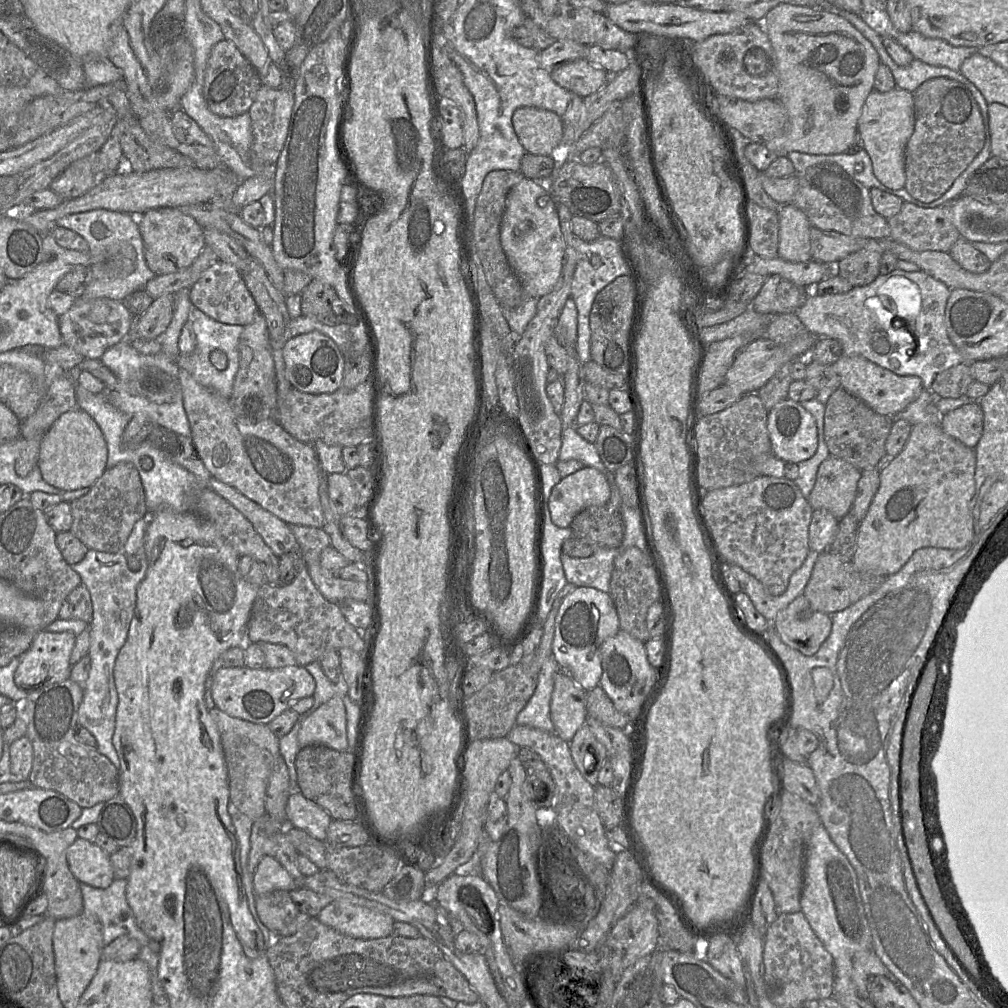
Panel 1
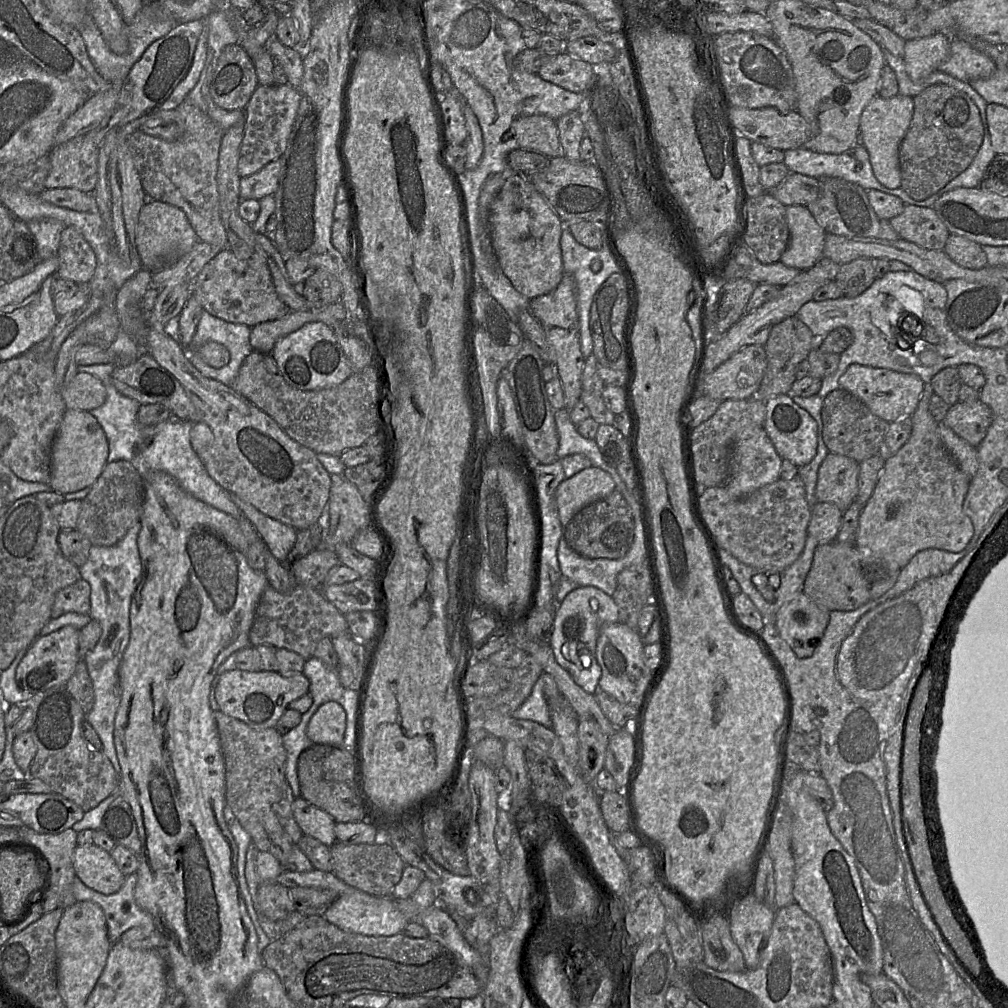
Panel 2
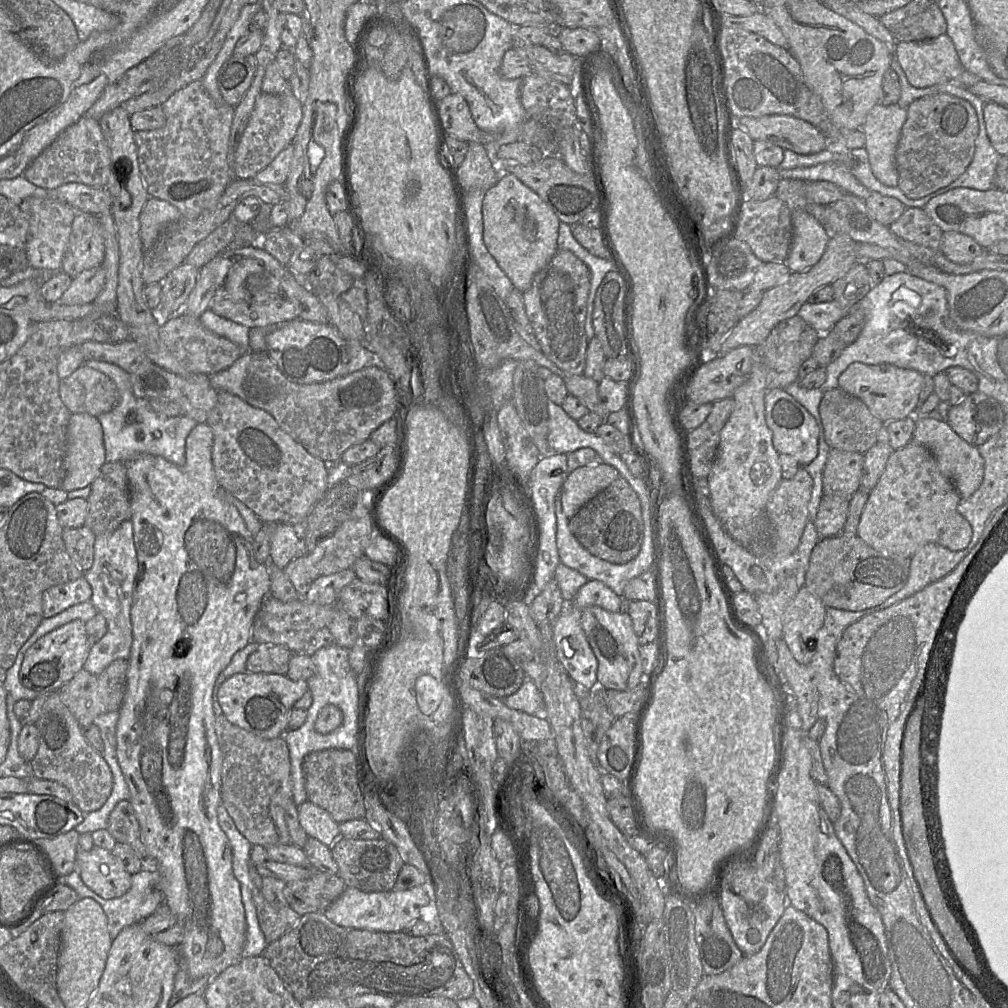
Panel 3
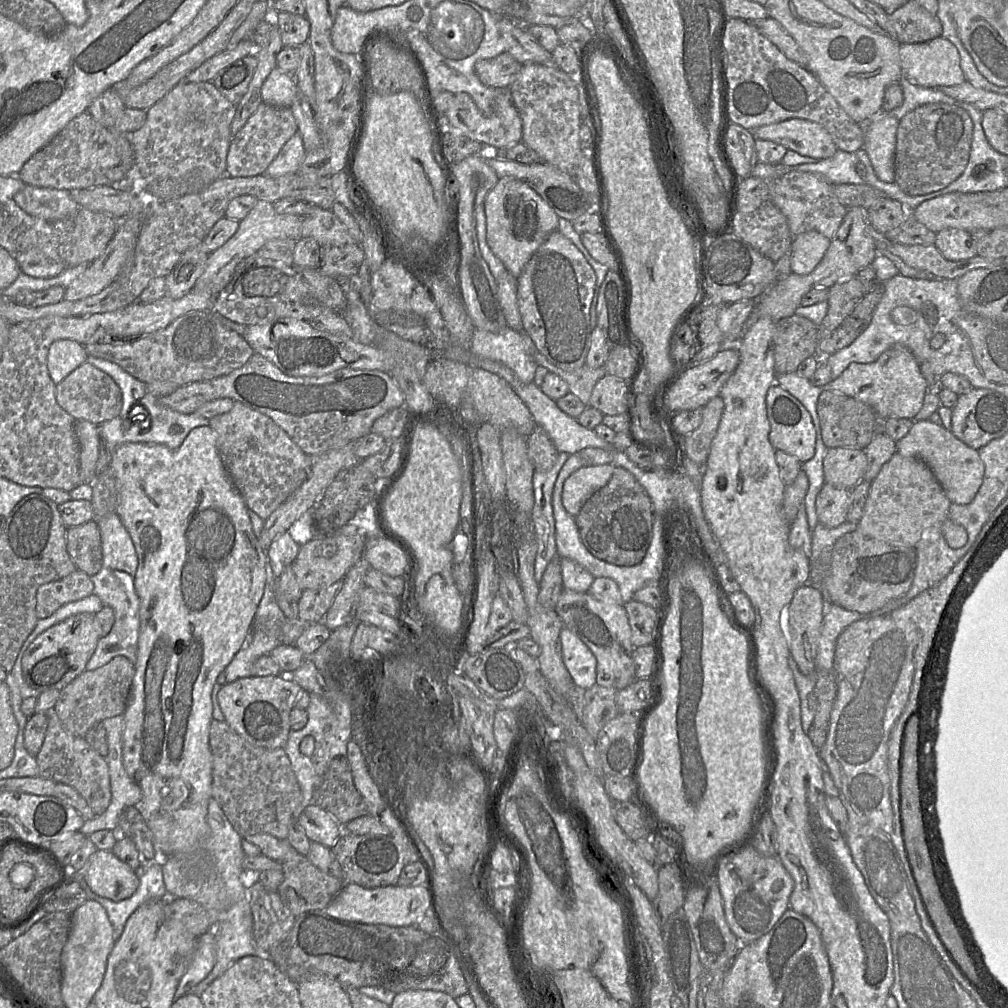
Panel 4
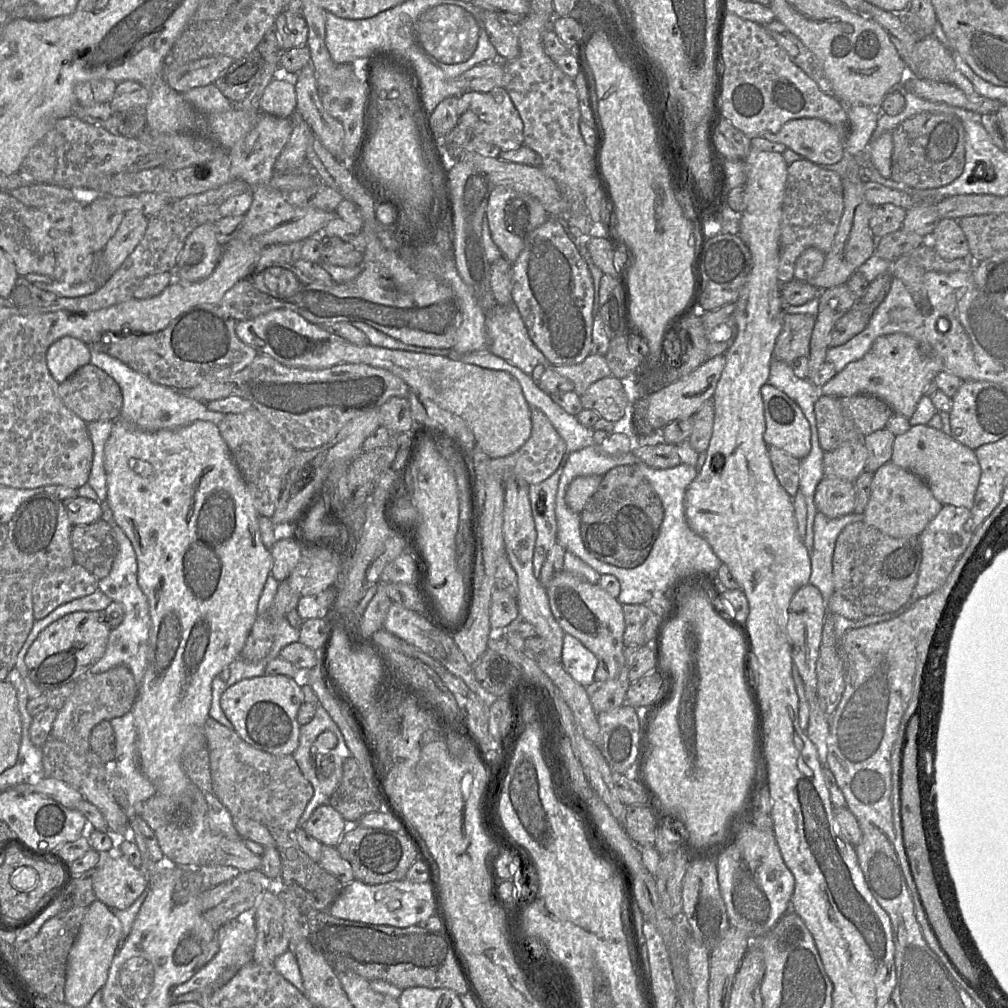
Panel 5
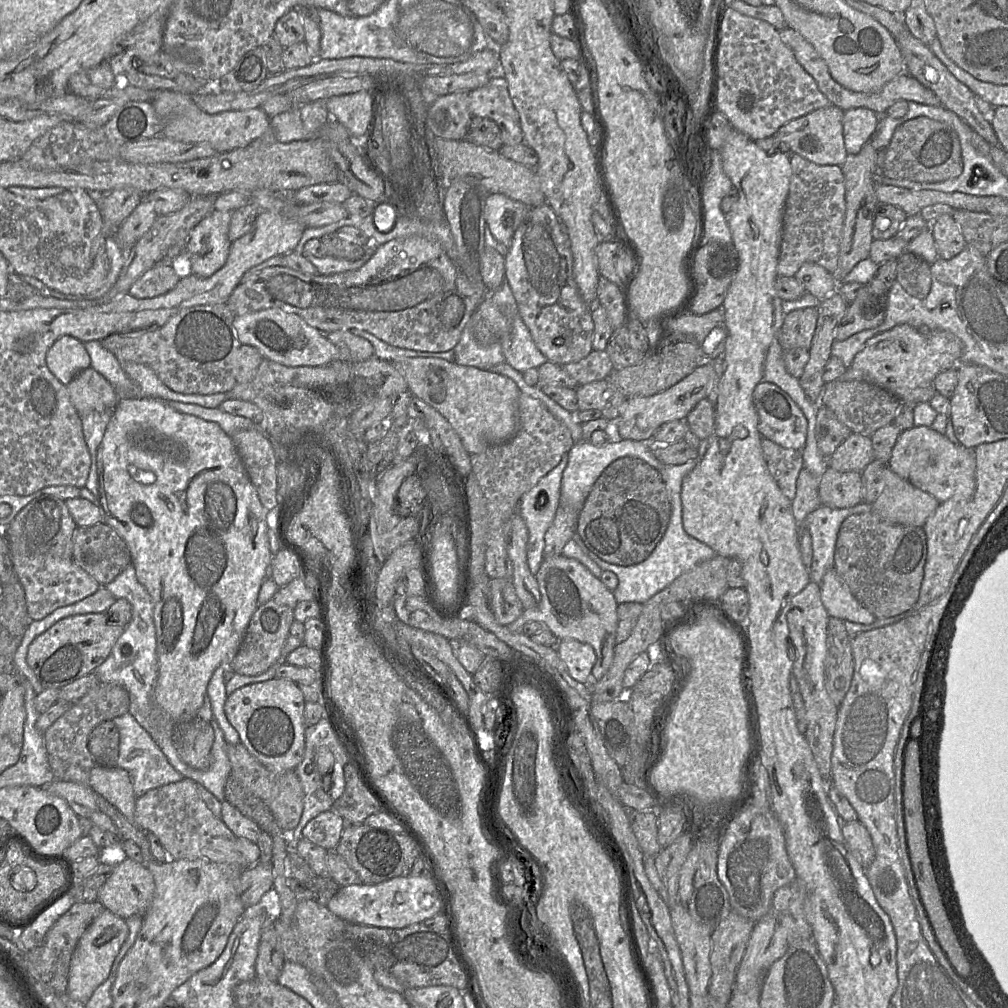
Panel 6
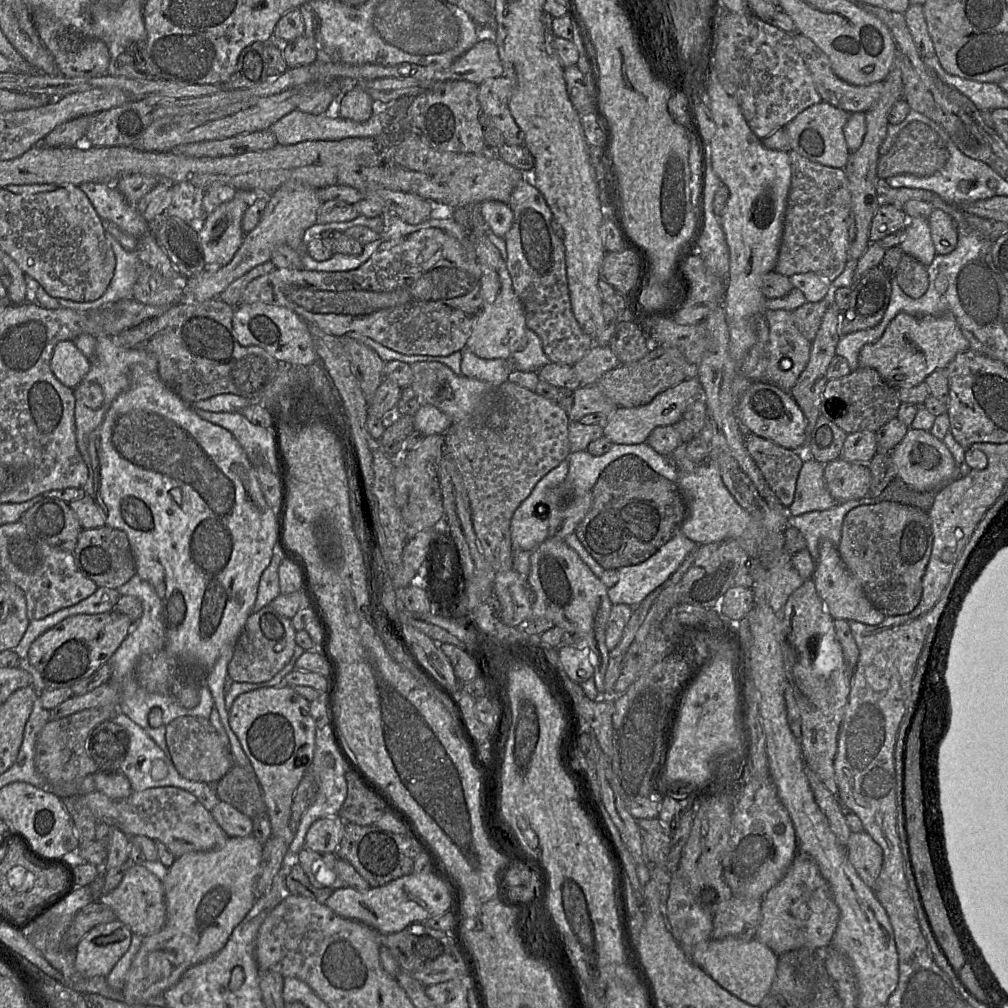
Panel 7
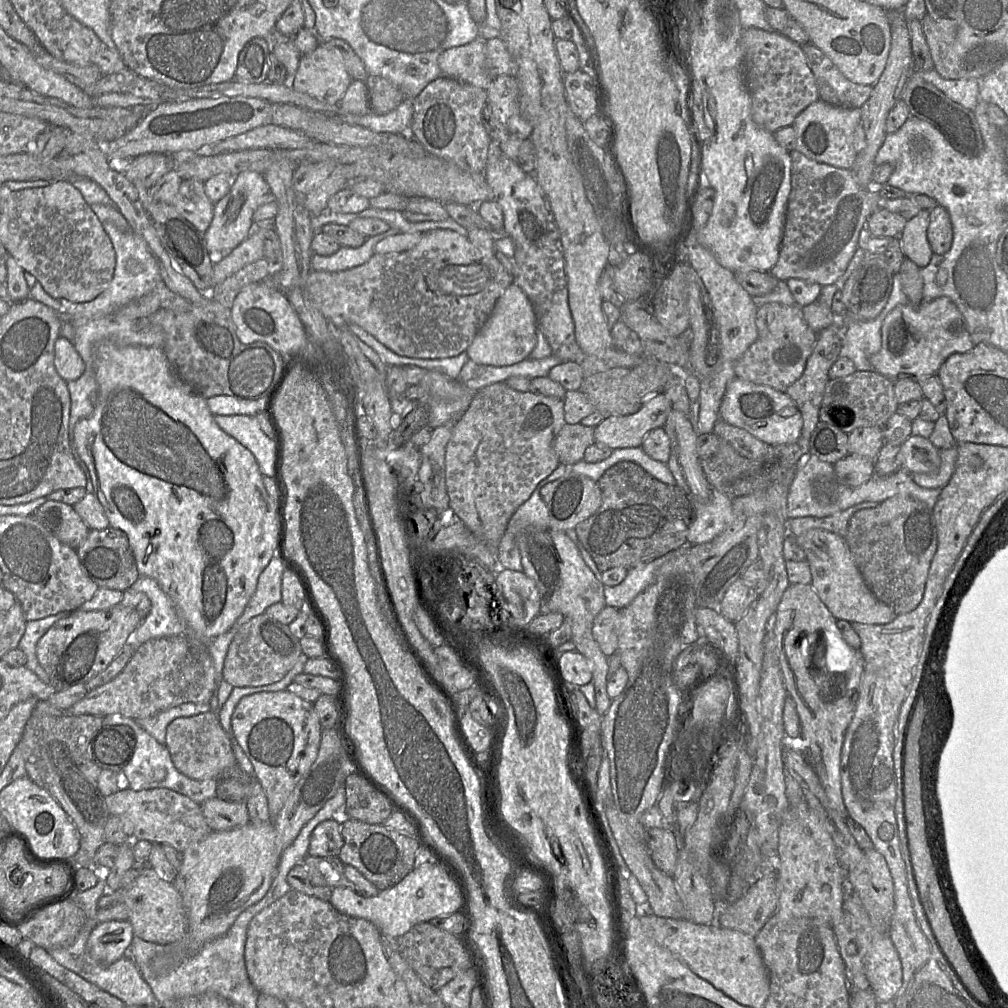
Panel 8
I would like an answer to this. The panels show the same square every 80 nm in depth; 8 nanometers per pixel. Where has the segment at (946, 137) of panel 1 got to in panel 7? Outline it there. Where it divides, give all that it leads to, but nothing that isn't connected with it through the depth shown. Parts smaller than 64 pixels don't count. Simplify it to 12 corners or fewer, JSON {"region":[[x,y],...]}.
{"region":[[914,121],[879,157],[877,177],[929,177],[949,151],[930,126]]}

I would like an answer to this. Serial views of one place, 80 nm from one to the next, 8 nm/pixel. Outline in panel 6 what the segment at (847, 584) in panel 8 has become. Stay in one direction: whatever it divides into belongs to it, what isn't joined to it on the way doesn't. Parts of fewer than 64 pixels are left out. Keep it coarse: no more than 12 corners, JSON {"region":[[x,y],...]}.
{"region":[[835,568],[819,586],[830,617],[865,625],[877,619]]}

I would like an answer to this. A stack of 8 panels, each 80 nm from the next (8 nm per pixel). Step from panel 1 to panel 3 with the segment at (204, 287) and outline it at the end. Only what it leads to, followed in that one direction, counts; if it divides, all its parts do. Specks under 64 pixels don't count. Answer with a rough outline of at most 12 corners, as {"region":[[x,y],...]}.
{"region":[[234,252],[210,310],[249,329],[298,319],[288,267]]}

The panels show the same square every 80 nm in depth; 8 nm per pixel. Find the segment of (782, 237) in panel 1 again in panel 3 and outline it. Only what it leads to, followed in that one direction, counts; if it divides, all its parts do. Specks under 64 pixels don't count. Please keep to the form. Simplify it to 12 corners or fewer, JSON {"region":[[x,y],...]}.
{"region":[[803,209],[791,210],[785,264],[803,272],[820,260],[831,233]]}

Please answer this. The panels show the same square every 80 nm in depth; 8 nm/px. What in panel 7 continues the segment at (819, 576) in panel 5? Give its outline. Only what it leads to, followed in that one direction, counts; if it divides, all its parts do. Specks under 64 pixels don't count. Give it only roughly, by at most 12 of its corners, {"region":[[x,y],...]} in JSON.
{"region":[[863,498],[789,516],[785,549],[819,558],[820,540],[838,547],[845,516]]}

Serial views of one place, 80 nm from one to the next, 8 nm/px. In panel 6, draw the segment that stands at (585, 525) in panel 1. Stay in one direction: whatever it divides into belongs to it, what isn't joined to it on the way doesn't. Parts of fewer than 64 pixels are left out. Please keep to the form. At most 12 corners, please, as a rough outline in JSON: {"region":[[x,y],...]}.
{"region":[[613,461],[575,533],[605,562],[646,560],[671,503],[660,473]]}

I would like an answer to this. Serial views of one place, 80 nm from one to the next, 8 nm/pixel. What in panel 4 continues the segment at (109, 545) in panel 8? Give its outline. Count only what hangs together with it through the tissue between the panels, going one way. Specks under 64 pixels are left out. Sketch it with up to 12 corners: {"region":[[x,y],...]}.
{"region":[[96,520],[67,528],[67,551],[88,576],[102,568]]}

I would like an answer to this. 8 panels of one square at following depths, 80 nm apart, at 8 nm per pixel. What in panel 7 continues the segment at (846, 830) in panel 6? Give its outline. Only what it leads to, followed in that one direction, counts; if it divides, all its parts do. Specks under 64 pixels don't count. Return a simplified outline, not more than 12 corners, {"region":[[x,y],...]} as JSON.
{"region":[[866,831],[851,832],[846,848],[858,876],[874,888],[881,847]]}

